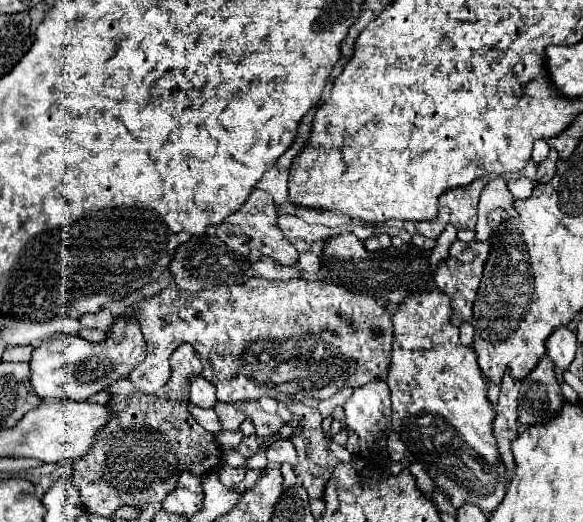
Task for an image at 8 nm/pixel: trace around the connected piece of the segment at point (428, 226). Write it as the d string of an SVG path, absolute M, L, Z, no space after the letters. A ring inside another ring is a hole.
M440 207L436 219L432 219L432 221L418 221L418 223L406 221L406 223L404 223L404 229L406 229L408 233L412 233L412 235L414 235L414 233L420 233L420 235L424 235L424 237L436 239L436 237L444 231L444 227L446 227L448 221L450 221L450 211L448 211L446 207Z

